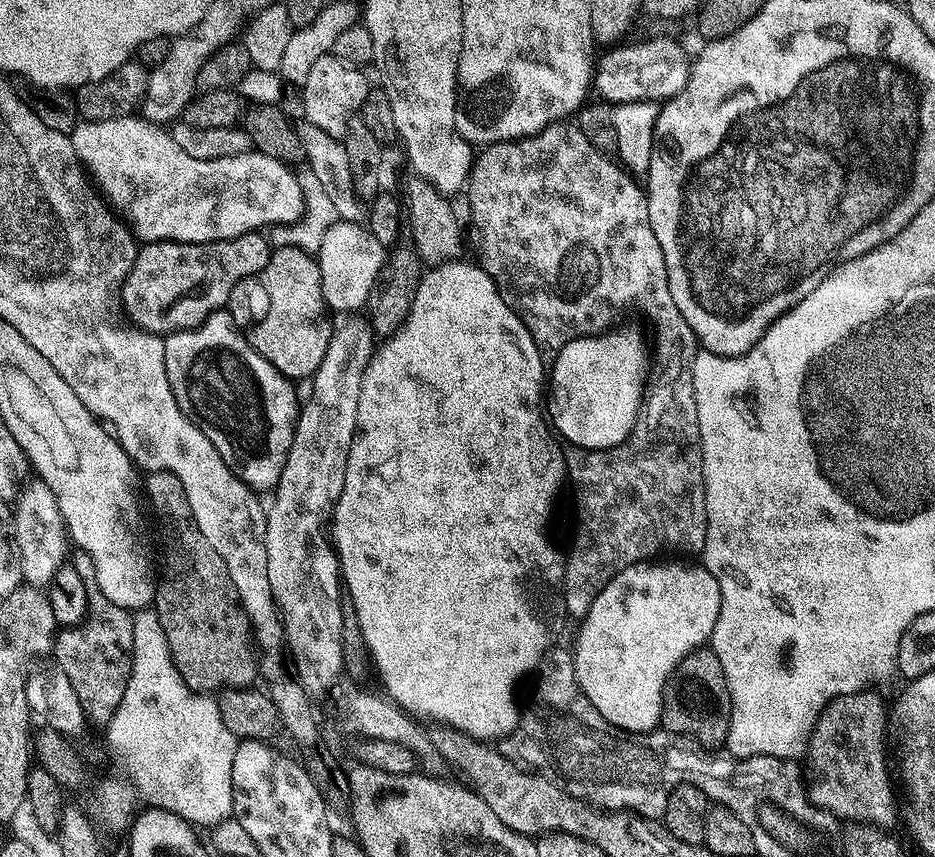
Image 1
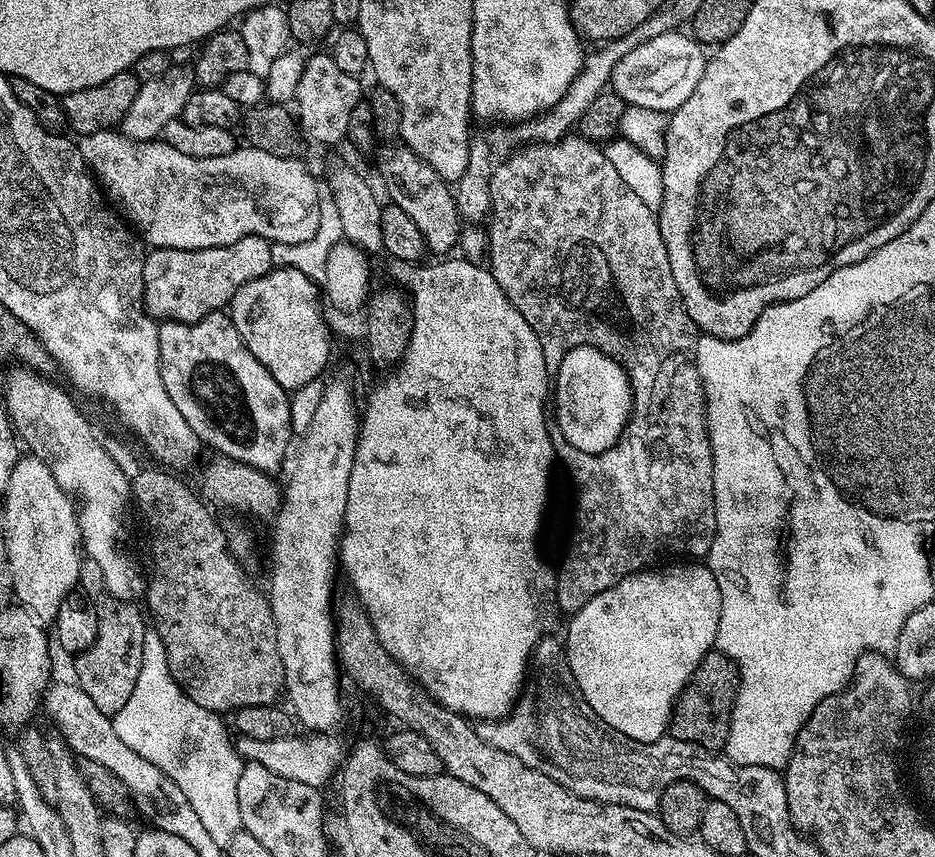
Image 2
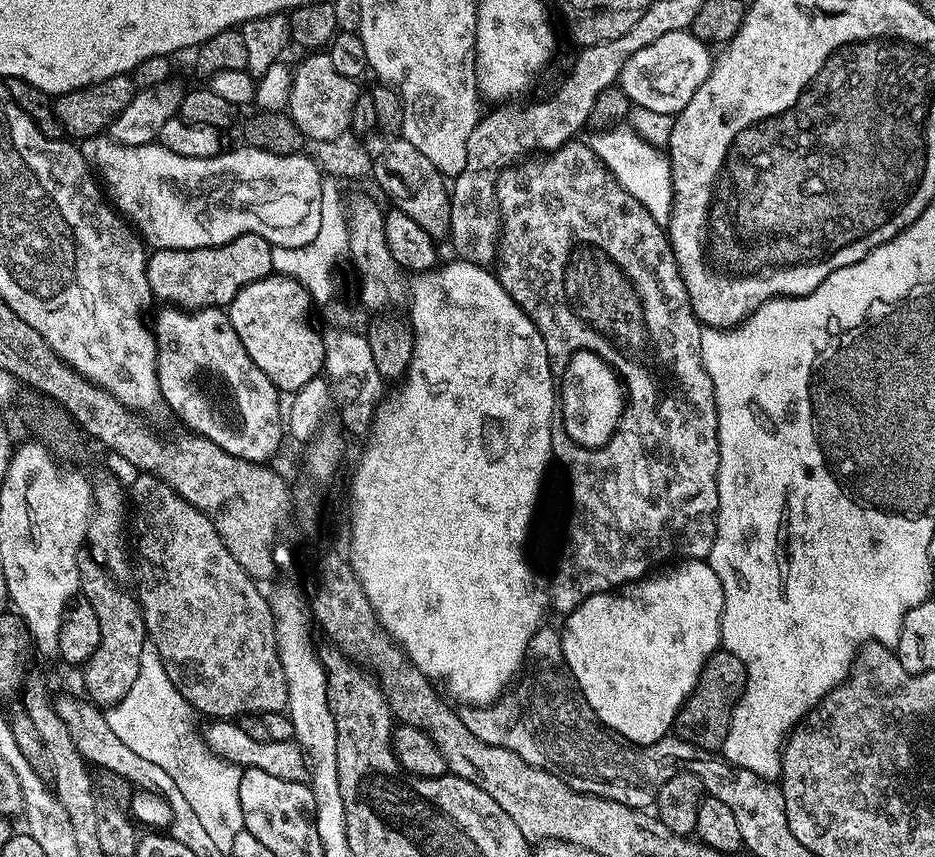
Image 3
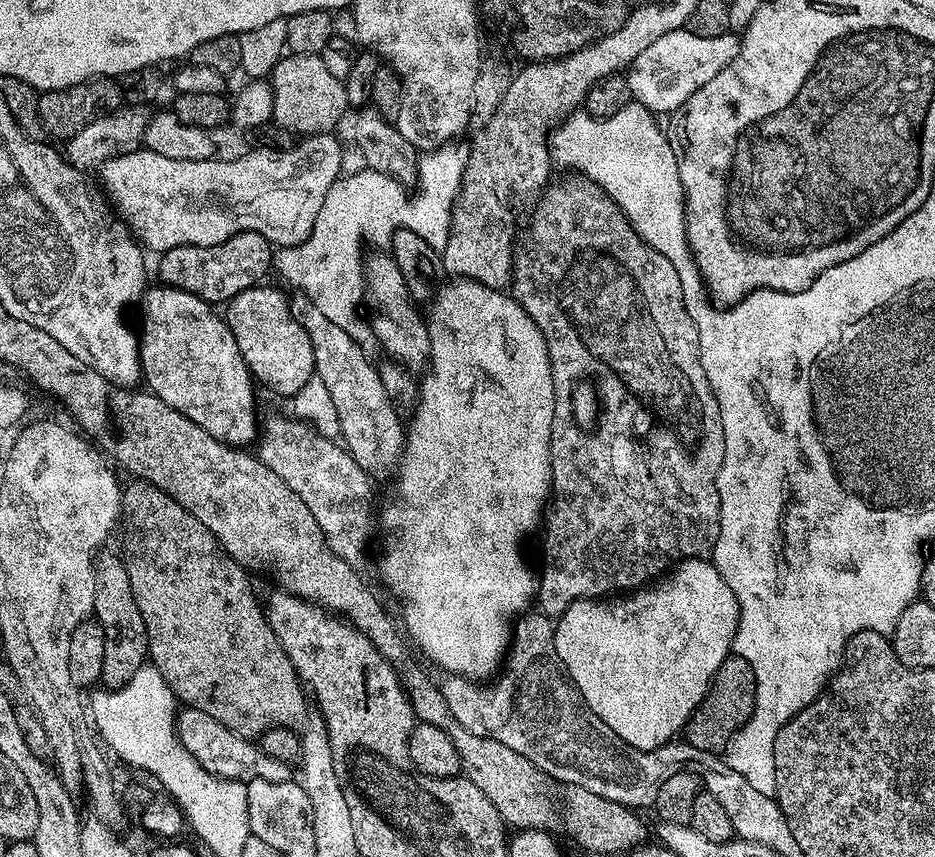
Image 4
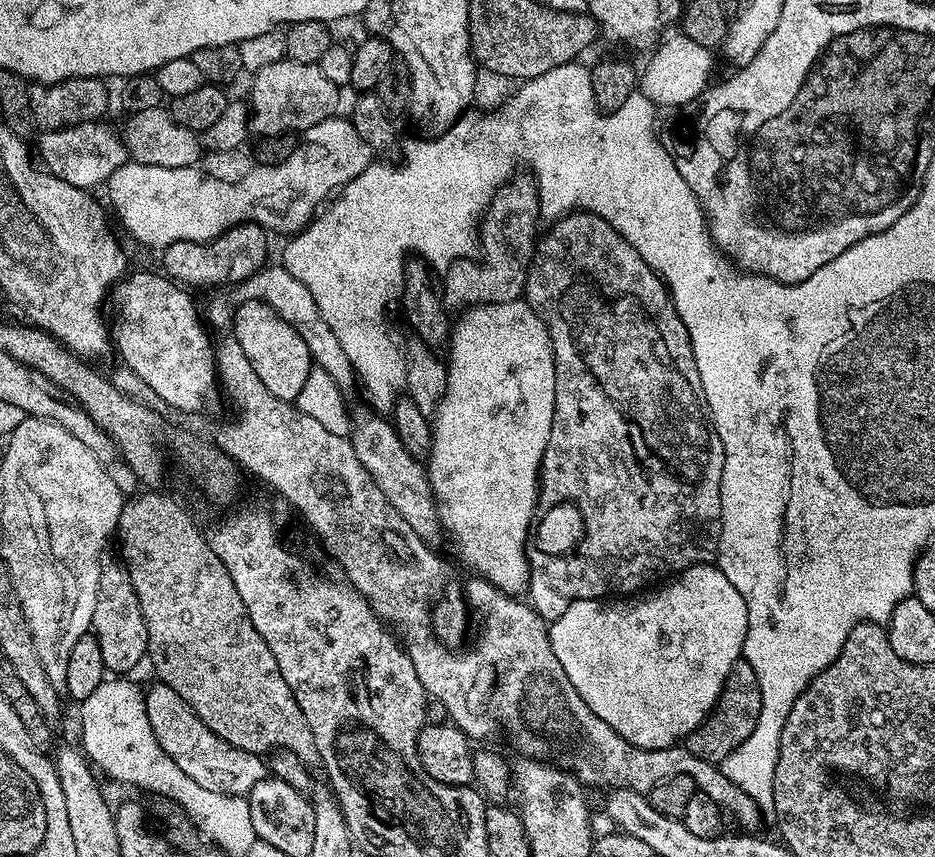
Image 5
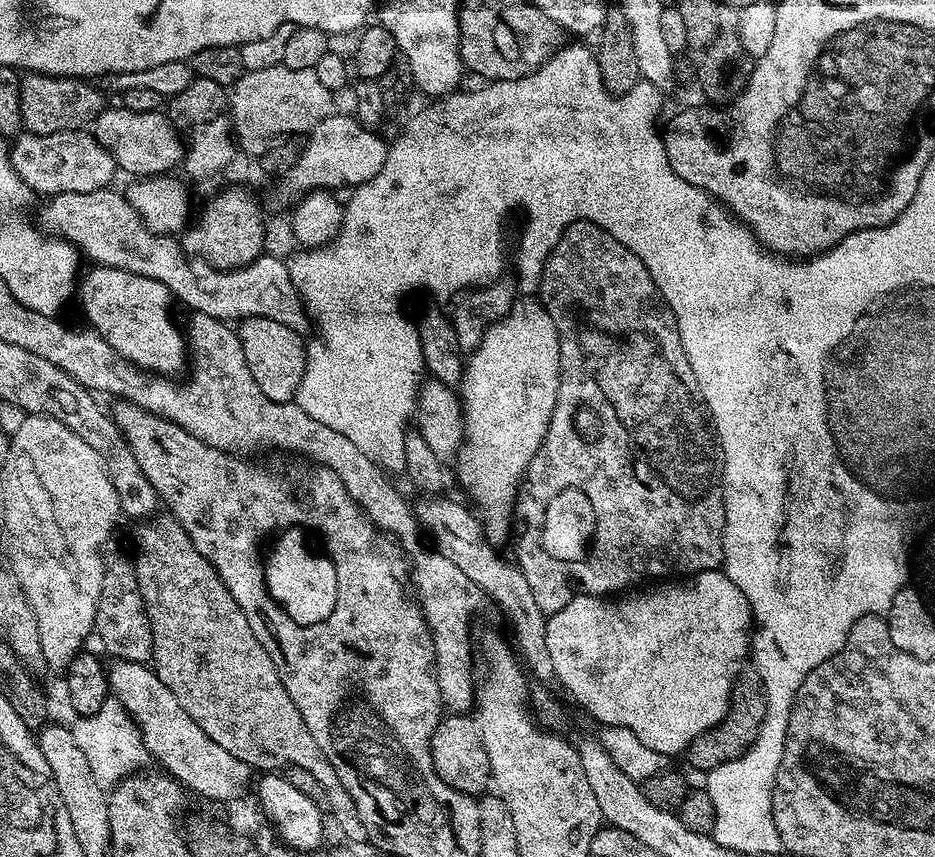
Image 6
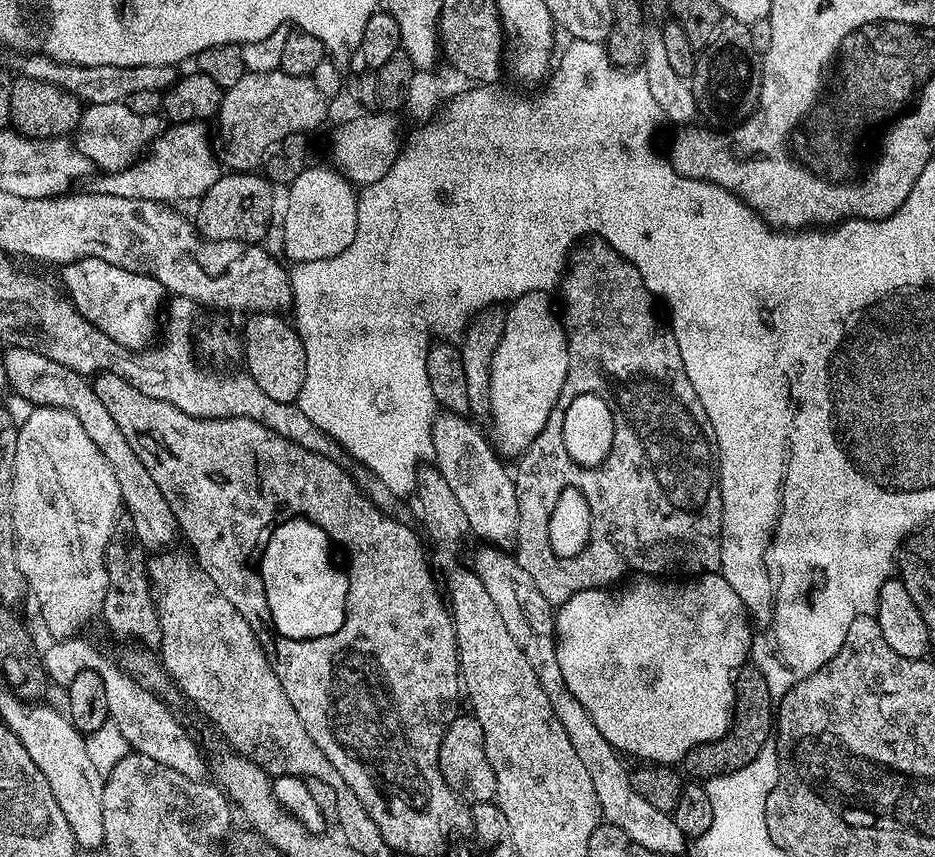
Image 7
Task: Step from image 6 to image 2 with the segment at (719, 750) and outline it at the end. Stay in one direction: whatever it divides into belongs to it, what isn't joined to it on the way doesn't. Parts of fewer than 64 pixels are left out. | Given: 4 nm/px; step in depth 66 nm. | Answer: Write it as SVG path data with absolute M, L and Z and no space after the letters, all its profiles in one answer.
M718 650L708 652L697 666L696 673L676 698L670 721L671 735L685 745L697 744L698 747L709 748L712 752L718 751L719 748L721 751L728 742L732 711L739 690L740 672L736 663Z

